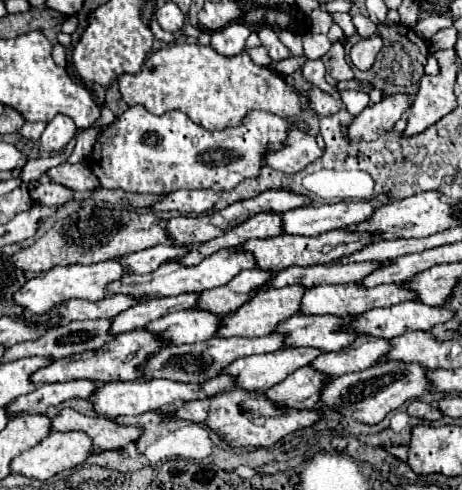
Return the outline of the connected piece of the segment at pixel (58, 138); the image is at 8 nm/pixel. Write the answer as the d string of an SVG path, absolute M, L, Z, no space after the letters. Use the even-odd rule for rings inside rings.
M57 114L45 128L43 136L41 136L41 148L45 152L59 152L61 148L67 146L67 142L75 136L77 126L69 116Z

